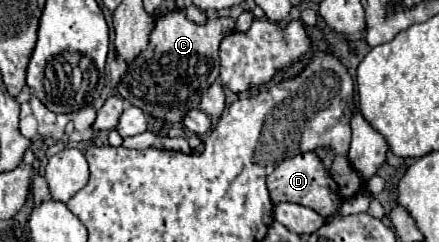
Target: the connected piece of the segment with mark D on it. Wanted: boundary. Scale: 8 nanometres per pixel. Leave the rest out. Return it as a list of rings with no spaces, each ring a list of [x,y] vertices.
[[[304,152],[298,154],[294,158],[284,160],[266,180],[268,184],[268,192],[270,192],[270,200],[274,204],[280,202],[296,202],[302,206],[308,206],[312,210],[316,210],[322,216],[328,216],[332,212],[338,210],[340,206],[340,196],[336,194],[336,184],[330,178],[330,174],[324,170],[320,158],[314,152]]]

